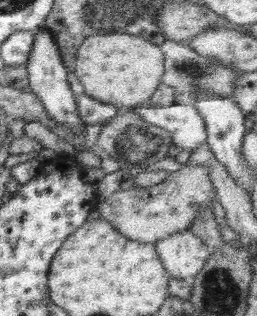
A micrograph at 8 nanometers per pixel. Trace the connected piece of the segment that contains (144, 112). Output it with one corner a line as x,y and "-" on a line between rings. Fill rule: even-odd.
176,104
170,107
140,105
131,108
148,124
165,127
175,141
176,150
191,152
206,145
210,139
206,118
194,104

